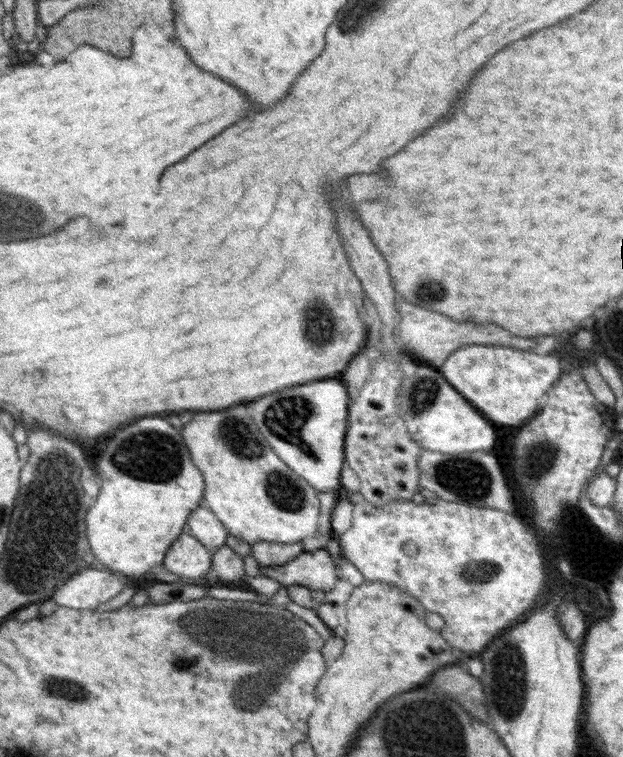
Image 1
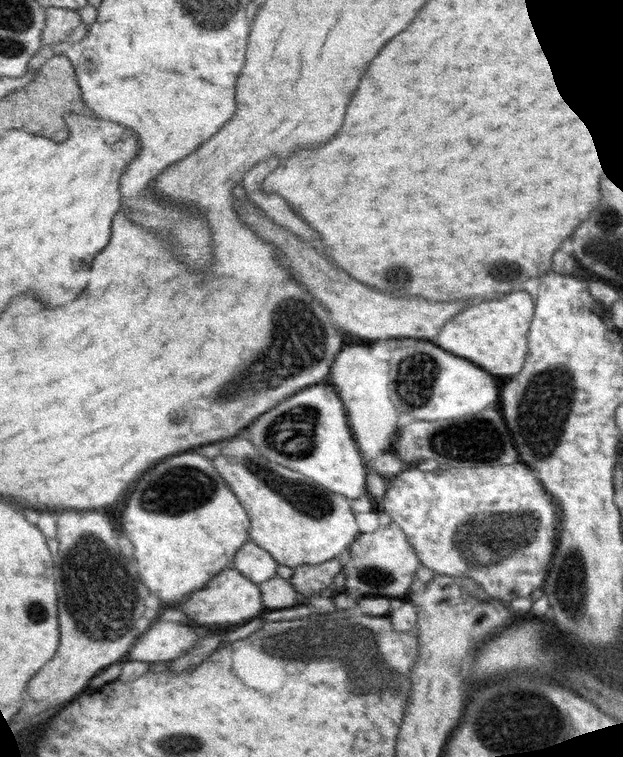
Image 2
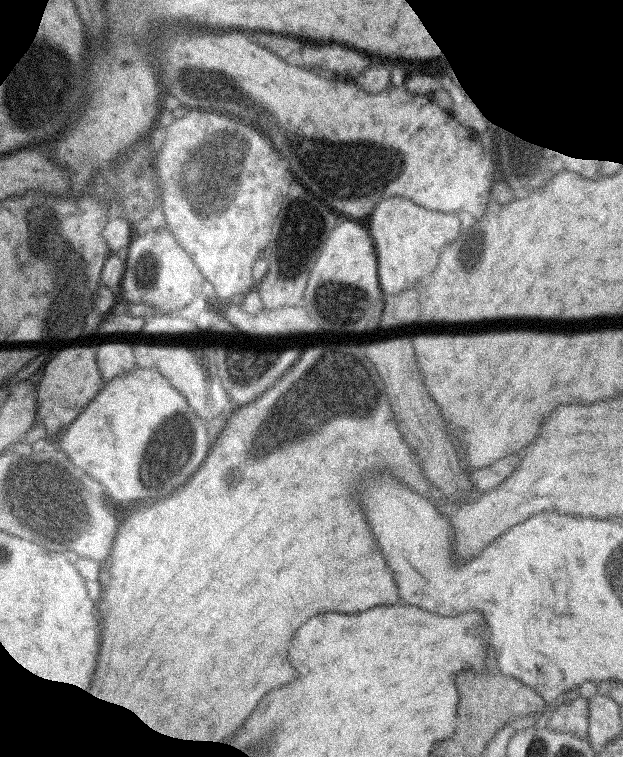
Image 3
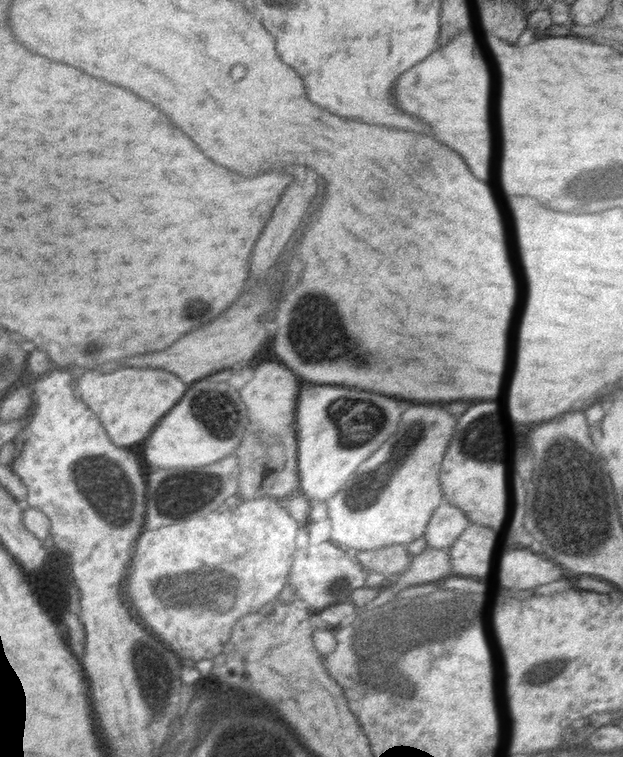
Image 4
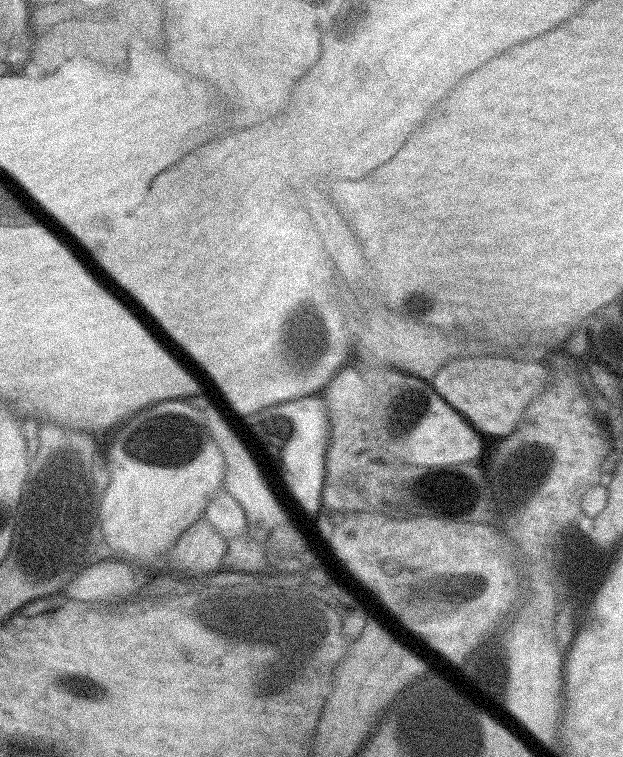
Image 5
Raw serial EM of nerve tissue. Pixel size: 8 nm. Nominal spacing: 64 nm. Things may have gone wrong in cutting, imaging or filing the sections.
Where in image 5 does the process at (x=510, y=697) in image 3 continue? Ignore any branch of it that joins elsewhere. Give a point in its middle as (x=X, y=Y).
(x=105, y=42)

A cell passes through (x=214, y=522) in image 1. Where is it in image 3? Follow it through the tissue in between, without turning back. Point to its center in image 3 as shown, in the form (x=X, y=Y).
(x=114, y=356)

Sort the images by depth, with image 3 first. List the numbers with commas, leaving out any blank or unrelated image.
3, 2, 4, 5, 1

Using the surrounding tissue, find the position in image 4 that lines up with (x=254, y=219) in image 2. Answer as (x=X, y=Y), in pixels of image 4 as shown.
(x=323, y=209)

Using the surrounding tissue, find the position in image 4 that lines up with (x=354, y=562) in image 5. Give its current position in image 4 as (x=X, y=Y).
(x=272, y=546)

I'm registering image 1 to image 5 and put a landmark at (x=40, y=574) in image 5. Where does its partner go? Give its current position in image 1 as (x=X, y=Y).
(x=33, y=581)

